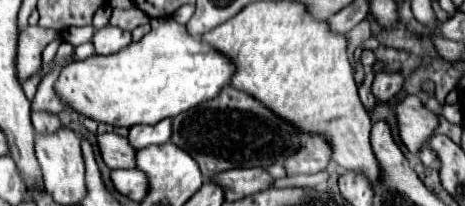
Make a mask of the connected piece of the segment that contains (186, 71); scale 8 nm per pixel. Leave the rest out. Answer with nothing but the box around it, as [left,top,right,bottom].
[56,18,236,128]

